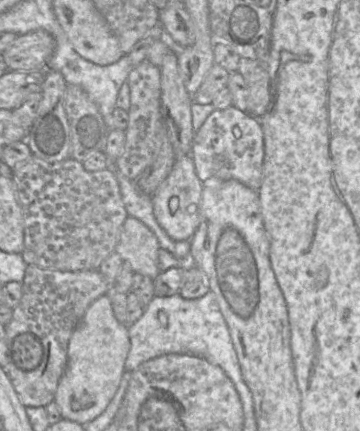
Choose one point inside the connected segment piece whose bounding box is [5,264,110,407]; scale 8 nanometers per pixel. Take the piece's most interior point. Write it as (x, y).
(53, 302)

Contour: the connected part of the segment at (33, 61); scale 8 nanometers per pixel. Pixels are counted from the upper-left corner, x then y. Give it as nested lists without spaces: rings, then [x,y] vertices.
[[[36,30],[16,37],[2,53],[11,71],[45,70],[55,50],[55,40],[45,30]]]

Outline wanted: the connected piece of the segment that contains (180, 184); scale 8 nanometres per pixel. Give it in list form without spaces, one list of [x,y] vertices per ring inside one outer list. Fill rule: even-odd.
[[[185,155],[177,160],[169,175],[152,195],[153,214],[160,227],[175,241],[190,241],[199,225],[203,184],[198,178],[193,158]]]

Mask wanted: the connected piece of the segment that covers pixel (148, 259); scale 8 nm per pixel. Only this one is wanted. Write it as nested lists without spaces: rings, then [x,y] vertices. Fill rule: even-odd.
[[[128,216],[120,229],[115,252],[128,262],[134,273],[154,280],[158,267],[158,240],[153,232],[138,219]]]

